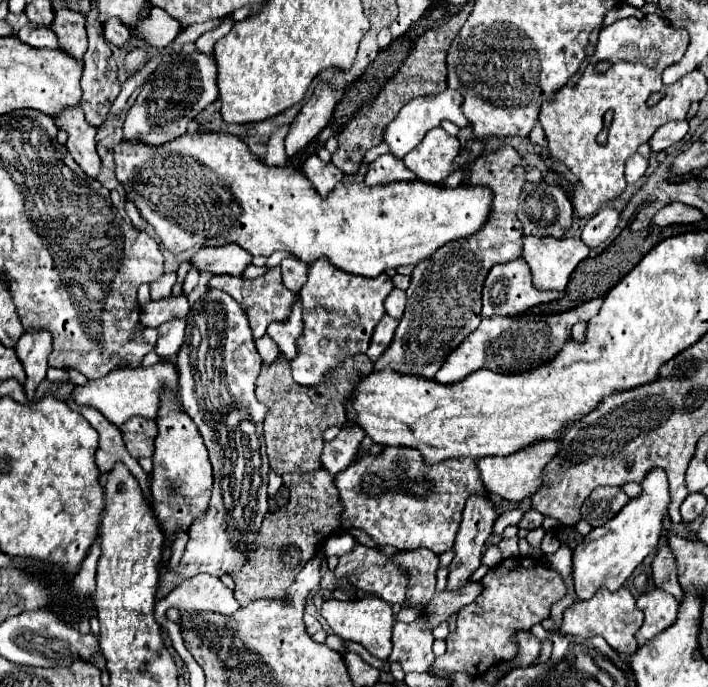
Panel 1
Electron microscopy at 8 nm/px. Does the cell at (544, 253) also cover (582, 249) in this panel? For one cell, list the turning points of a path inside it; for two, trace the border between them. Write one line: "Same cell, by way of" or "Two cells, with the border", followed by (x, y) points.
Same cell, by way of (563, 248)

